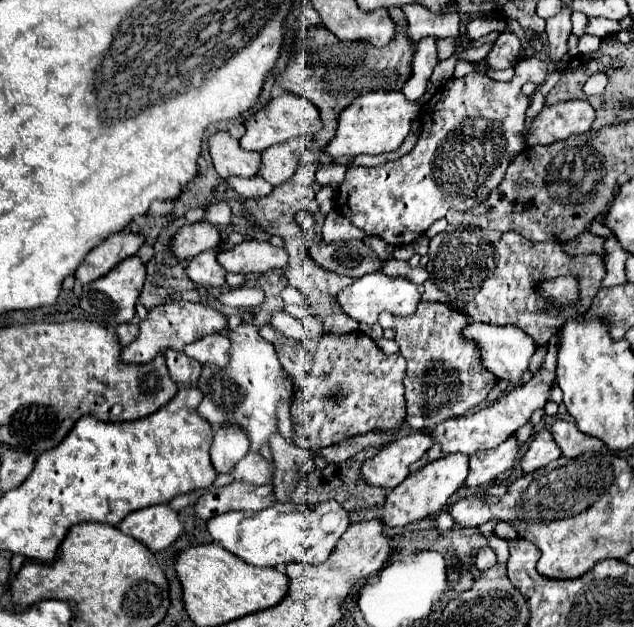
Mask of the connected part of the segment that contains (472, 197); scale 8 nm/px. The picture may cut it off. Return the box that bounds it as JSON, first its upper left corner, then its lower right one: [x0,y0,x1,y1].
[335,56,547,246]

